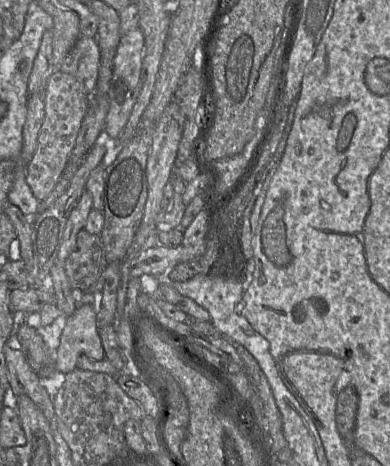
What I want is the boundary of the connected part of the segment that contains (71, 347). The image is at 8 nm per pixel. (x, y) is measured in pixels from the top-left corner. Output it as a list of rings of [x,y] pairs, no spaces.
[[[80,304],[71,316],[67,316],[66,326],[61,335],[60,346],[55,354],[55,368],[68,374],[77,369],[79,357],[86,356],[96,361],[105,359],[105,352],[97,329],[97,313],[91,304]]]

